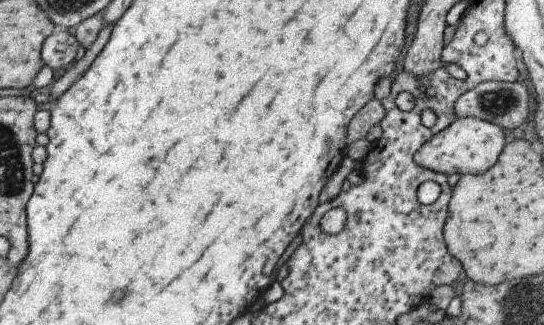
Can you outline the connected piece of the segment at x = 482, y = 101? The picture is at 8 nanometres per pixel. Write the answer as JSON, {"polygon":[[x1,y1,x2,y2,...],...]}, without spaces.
{"polygon":[[482,81,453,102,456,119,474,117,498,125,504,130,513,130,524,124,528,112,528,90,524,83,518,81]]}

